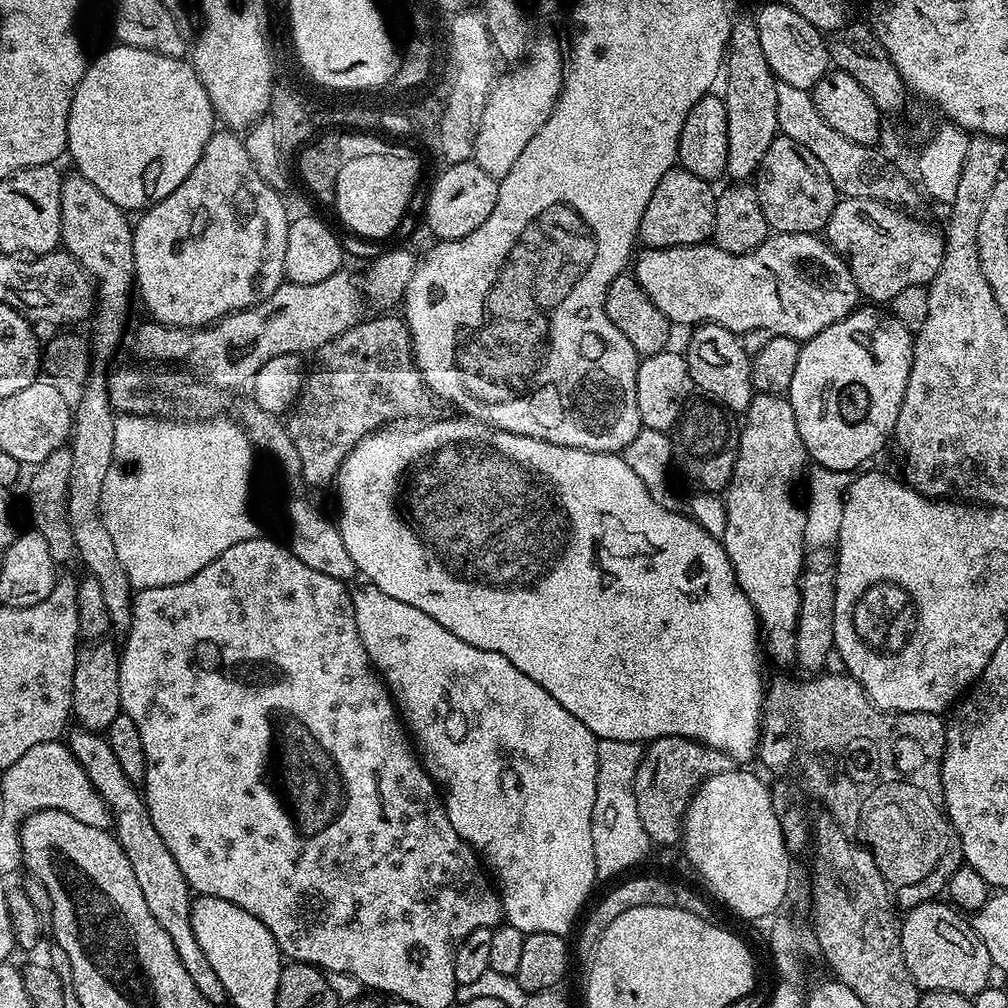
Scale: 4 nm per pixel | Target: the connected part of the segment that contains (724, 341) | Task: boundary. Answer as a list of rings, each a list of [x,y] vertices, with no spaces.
[[[701,323],[691,329],[692,337],[688,340],[688,369],[693,385],[700,388],[705,397],[723,406],[729,413],[742,414],[750,406],[754,389],[752,384],[752,361],[742,350],[737,333],[726,330],[717,324]]]

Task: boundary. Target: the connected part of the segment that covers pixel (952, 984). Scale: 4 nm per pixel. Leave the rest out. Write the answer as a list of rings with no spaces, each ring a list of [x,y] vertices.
[[[939,899],[928,900],[903,913],[900,930],[906,970],[924,992],[946,990],[975,998],[990,986],[989,978],[994,969],[989,950],[971,923],[951,903],[940,903]]]

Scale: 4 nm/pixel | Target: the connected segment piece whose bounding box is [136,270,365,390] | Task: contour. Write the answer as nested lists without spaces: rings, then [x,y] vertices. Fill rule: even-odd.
[[[347,270],[338,271],[324,282],[314,285],[296,285],[283,282],[269,297],[251,308],[232,312],[217,322],[201,328],[177,328],[170,325],[147,322],[136,332],[136,352],[141,361],[155,362],[160,366],[179,366],[191,375],[207,382],[213,389],[240,388],[247,385],[270,358],[278,354],[315,353],[326,342],[330,342],[338,334],[350,330],[360,323],[365,301],[362,299],[362,288],[358,280]]]

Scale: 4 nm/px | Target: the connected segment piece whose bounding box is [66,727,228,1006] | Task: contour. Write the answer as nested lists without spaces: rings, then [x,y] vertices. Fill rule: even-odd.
[[[77,727],[76,732],[69,731],[66,743],[74,754],[76,761],[87,770],[89,778],[96,786],[96,791],[103,796],[112,814],[111,827],[126,858],[130,858],[130,866],[134,870],[134,878],[138,878],[138,887],[146,898],[146,906],[150,906],[150,914],[158,918],[158,926],[170,934],[170,942],[174,942],[174,950],[178,950],[178,958],[182,966],[186,966],[186,974],[190,974],[194,986],[214,1006],[223,1005],[228,995],[222,986],[218,974],[214,974],[214,966],[210,966],[206,954],[202,954],[202,946],[198,946],[198,938],[194,938],[194,928],[188,921],[190,907],[190,885],[178,870],[178,862],[174,862],[174,854],[166,850],[166,842],[162,842],[162,834],[154,830],[154,822],[150,818],[148,808],[144,804],[141,789],[122,774],[122,766],[118,766],[118,758],[114,758],[114,750],[110,750],[107,739],[101,733],[89,732],[86,728]]]

